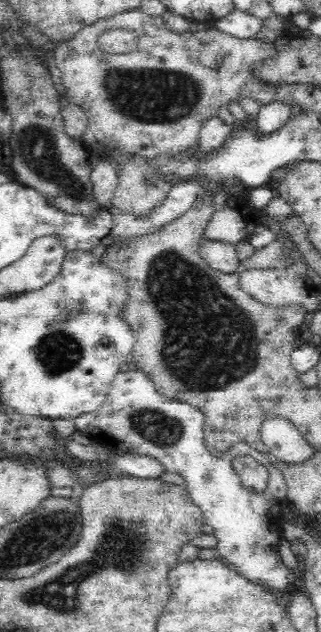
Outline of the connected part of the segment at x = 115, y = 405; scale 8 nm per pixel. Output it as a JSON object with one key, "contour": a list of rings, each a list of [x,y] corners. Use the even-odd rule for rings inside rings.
{"contour":[[[127,370],[115,375],[110,385],[109,395],[101,404],[101,407],[91,413],[84,413],[75,417],[73,422],[76,427],[76,436],[87,440],[99,441],[101,444],[111,445],[121,451],[148,455],[158,459],[162,467],[168,472],[179,473],[185,479],[186,490],[194,501],[194,506],[201,509],[205,516],[206,524],[213,528],[213,536],[219,541],[217,547],[219,559],[233,569],[235,573],[243,576],[245,580],[256,585],[264,585],[270,591],[279,595],[300,580],[298,572],[289,570],[283,563],[279,553],[279,541],[283,537],[283,512],[287,505],[287,493],[285,482],[279,470],[269,461],[266,454],[253,450],[250,445],[239,441],[231,446],[222,457],[215,457],[206,446],[204,432],[204,415],[199,407],[193,407],[190,403],[183,403],[168,399],[164,394],[159,394],[153,380],[141,370]],[[241,454],[253,456],[261,465],[267,468],[267,487],[261,494],[251,494],[242,484],[241,478],[233,469],[233,461]]]}

